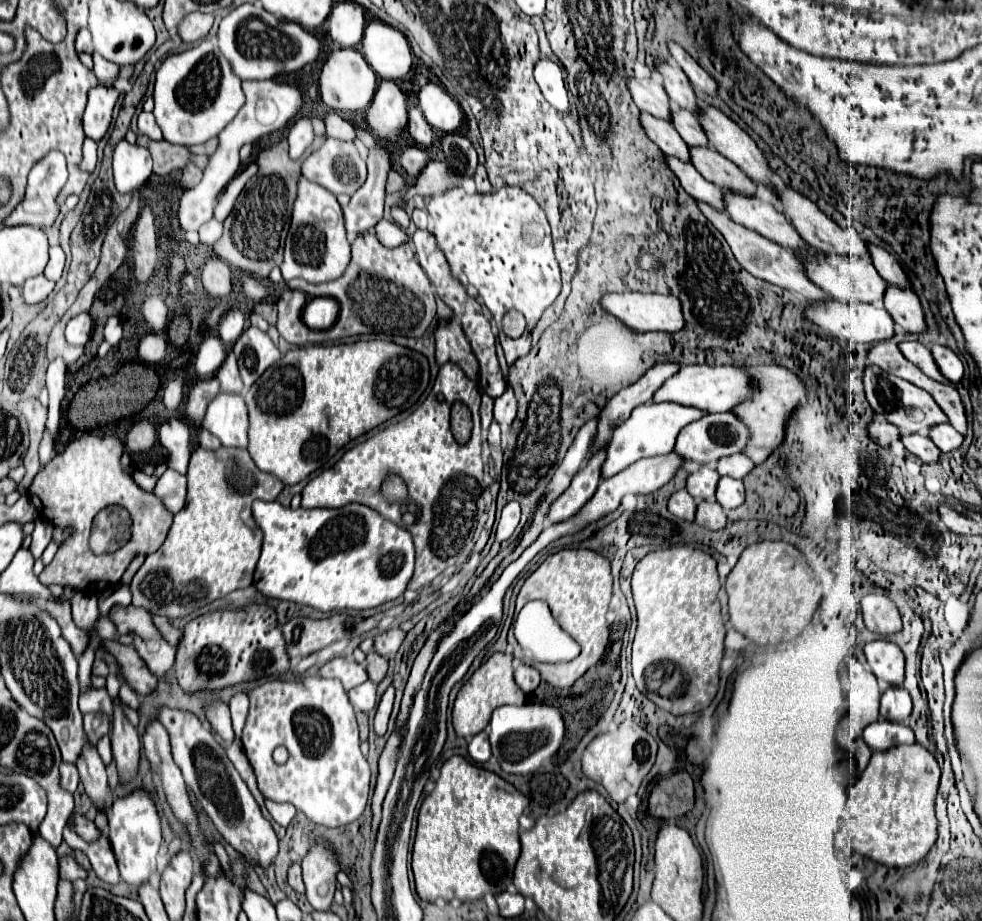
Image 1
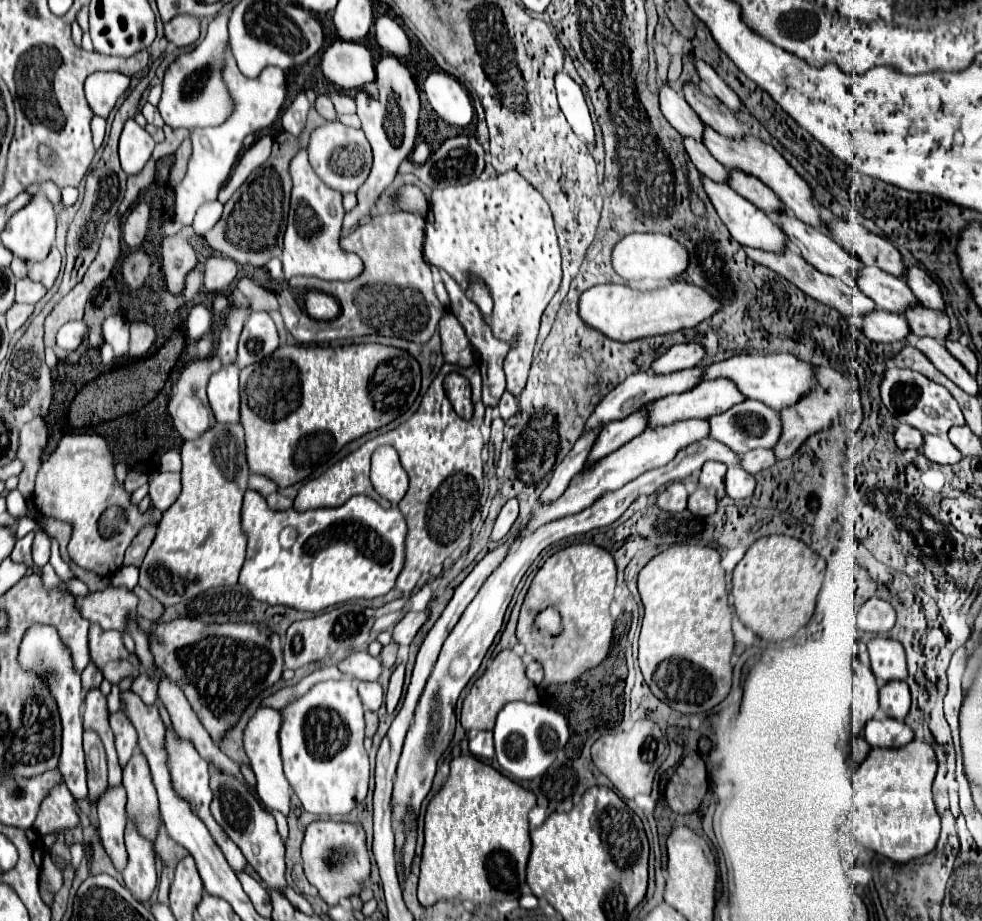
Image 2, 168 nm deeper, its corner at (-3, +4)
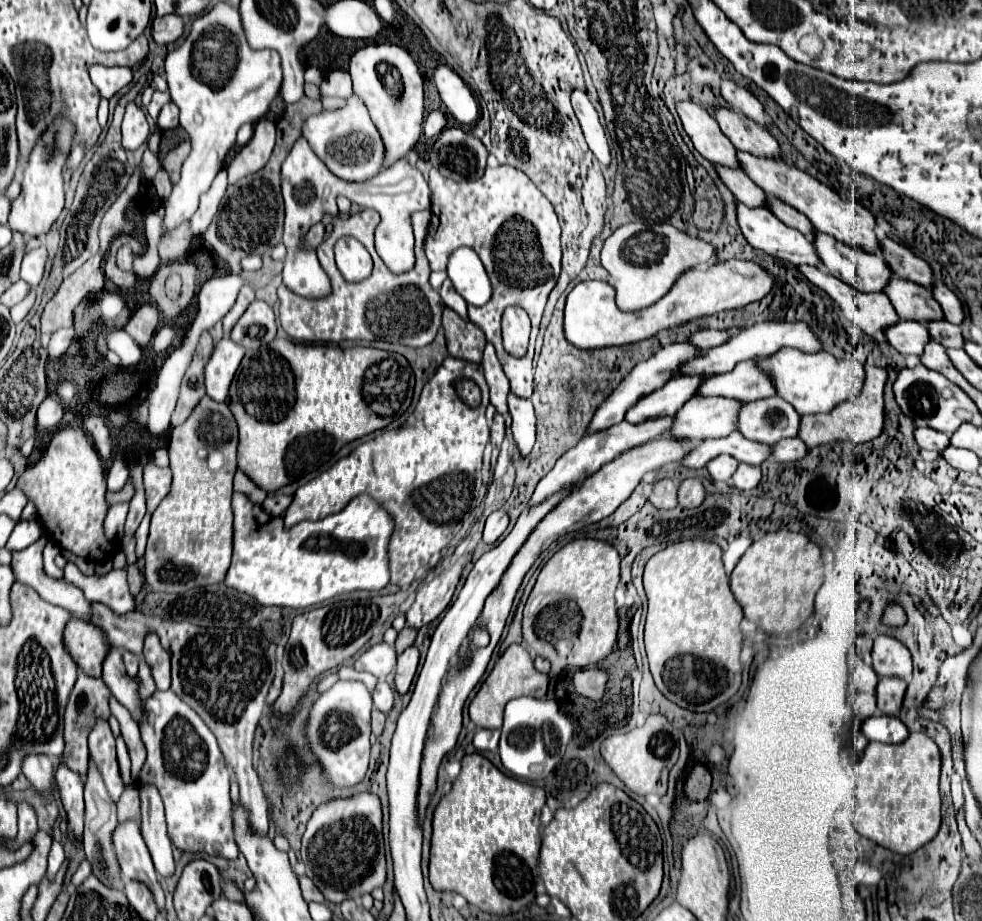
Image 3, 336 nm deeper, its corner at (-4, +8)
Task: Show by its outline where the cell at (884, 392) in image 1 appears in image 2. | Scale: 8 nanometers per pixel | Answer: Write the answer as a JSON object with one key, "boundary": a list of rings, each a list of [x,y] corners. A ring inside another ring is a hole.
{"boundary":[[[898,367],[886,369],[884,381],[880,385],[880,393],[882,393],[882,401],[884,401],[886,409],[894,417],[898,417],[902,423],[908,423],[908,425],[920,429],[922,433],[946,435],[950,431],[950,427],[966,425],[964,415],[962,415],[958,403],[954,401],[954,397],[948,393],[948,389],[912,369],[898,369]]]}

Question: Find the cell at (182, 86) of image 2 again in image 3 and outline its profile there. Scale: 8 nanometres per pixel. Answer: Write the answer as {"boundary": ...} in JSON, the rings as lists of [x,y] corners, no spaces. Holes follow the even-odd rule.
{"boundary":[[[171,101],[171,103],[167,103],[167,105],[161,109],[157,123],[159,123],[159,127],[161,127],[163,131],[167,131],[167,129],[175,129],[177,119],[179,119],[179,107]]]}

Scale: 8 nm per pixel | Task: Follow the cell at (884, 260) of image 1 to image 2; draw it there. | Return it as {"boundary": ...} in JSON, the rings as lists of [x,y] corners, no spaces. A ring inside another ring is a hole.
{"boundary":[[[916,265],[908,267],[906,269],[906,283],[926,309],[934,309],[934,311],[944,313],[946,303],[942,299],[942,291],[940,291],[938,283],[928,275],[928,271],[924,271]]]}

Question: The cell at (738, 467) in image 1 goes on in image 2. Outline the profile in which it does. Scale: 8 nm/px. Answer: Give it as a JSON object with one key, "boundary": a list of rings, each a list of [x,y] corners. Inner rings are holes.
{"boundary":[[[754,449],[754,451],[748,451],[746,455],[742,455],[742,461],[740,465],[748,471],[748,473],[758,473],[762,469],[768,469],[776,463],[776,455],[772,449]]]}

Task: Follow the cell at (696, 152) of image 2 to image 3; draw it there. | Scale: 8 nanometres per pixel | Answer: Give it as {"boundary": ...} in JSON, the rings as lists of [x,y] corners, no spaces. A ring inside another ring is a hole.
{"boundary":[[[713,165],[713,167],[737,201],[745,203],[747,207],[765,205],[765,193],[741,169],[731,169],[731,167],[721,167],[721,165]]]}

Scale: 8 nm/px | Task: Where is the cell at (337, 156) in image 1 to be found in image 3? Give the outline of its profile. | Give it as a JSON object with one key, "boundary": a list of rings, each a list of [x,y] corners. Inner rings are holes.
{"boundary":[[[355,95],[347,99],[343,109],[311,115],[303,125],[303,137],[309,141],[313,153],[325,163],[325,167],[343,181],[361,183],[377,175],[381,169],[383,143],[367,115],[367,109],[359,103],[359,99],[355,99]]]}

